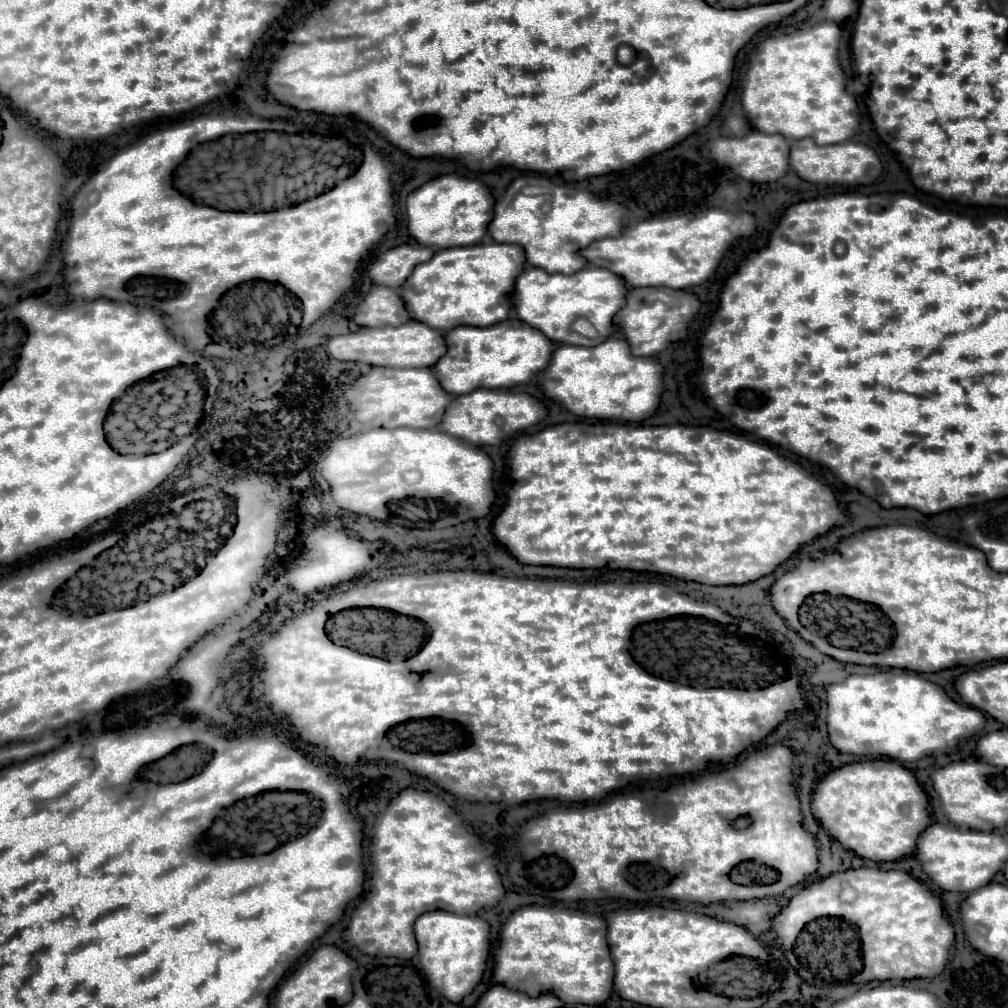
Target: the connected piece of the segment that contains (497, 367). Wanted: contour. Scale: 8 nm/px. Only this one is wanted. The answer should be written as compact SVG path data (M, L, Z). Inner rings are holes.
M508 317L490 327L470 327L460 325L446 331L446 355L440 357L432 371L440 381L442 389L450 395L464 395L478 387L482 389L506 389L514 385L528 383L538 371L548 365L554 343L546 339L540 331L532 329L516 317Z

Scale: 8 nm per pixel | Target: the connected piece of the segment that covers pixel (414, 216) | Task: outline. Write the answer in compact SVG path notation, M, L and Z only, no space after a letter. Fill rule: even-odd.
M442 175L414 189L406 197L408 233L420 245L434 249L476 245L486 235L486 227L494 217L492 207L494 197L480 181L460 175Z

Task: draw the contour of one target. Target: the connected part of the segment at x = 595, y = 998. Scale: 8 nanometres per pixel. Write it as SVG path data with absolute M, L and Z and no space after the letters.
M528 905L516 909L500 929L492 979L500 985L506 985L512 991L522 991L530 997L552 993L564 1003L602 1005L610 997L612 977L614 977L614 965L606 943L606 921L598 915Z

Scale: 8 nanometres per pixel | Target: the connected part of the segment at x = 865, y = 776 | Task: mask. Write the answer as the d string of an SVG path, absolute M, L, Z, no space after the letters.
M892 759L846 763L814 783L812 815L844 849L870 861L896 861L914 851L920 831L930 823L928 797L916 777Z

